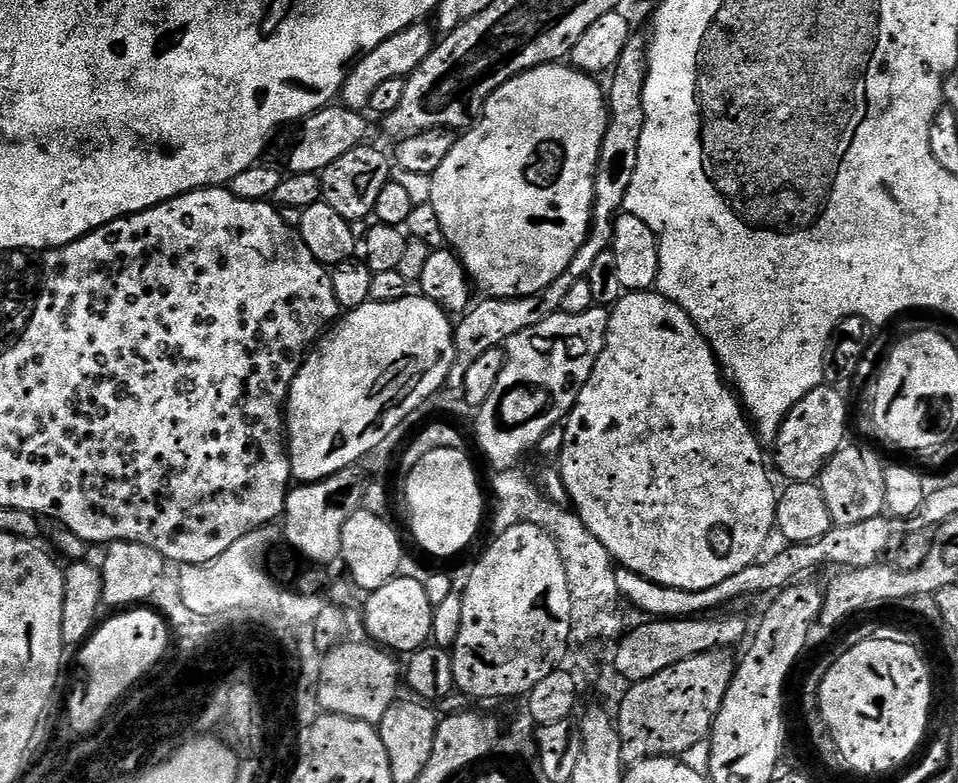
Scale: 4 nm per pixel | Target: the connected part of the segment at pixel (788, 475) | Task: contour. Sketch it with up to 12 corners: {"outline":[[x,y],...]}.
{"outline":[[841,389],[810,390],[774,445],[785,481],[813,482],[845,447]]}

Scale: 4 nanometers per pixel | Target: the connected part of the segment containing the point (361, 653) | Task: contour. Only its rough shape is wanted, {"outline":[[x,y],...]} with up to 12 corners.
{"outline":[[375,643],[321,662],[325,713],[379,725],[402,668]]}

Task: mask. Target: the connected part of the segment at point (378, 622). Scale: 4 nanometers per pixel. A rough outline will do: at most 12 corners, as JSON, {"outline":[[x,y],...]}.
{"outline":[[401,574],[367,593],[364,628],[411,654],[432,638],[424,580]]}

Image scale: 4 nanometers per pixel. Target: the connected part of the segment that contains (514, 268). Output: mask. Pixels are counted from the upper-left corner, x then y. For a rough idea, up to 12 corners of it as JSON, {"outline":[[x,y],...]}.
{"outline":[[518,74],[432,173],[485,297],[546,290],[592,227],[595,75]]}

